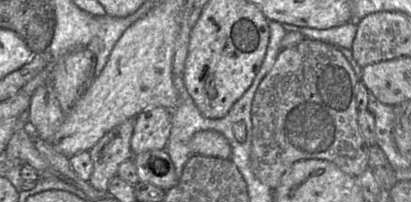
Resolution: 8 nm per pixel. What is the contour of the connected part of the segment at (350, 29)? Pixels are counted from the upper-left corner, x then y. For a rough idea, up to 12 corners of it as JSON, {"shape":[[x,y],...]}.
{"shape":[[351,22],[328,29],[291,24],[286,31],[335,47],[352,48],[358,25]]}

